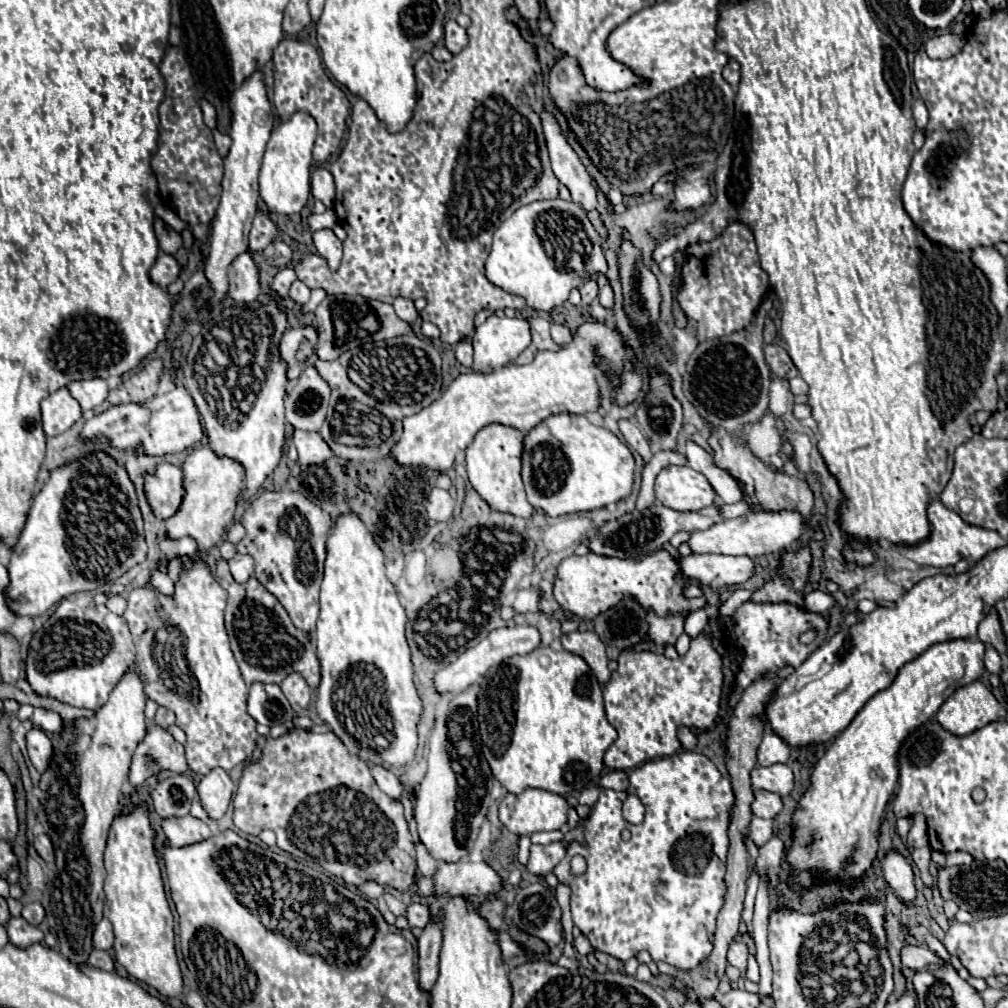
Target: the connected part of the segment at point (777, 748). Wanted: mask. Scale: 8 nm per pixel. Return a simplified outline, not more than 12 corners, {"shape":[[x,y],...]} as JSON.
{"shape":[[770,730],[758,748],[758,766],[786,764],[790,748]]}

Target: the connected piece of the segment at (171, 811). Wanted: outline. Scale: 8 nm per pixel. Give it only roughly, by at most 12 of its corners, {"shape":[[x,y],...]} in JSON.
{"shape":[[186,774],[162,778],[154,810],[162,818],[190,812],[196,786]]}

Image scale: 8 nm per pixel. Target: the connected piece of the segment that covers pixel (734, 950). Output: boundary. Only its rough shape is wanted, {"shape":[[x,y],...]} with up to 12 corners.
{"shape":[[740,940],[730,942],[728,962],[746,972],[748,946]]}

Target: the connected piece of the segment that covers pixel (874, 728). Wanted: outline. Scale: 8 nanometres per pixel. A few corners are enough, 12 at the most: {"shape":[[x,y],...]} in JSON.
{"shape":[[984,642],[930,646],[816,762],[788,884],[852,886],[876,860],[896,752]]}

